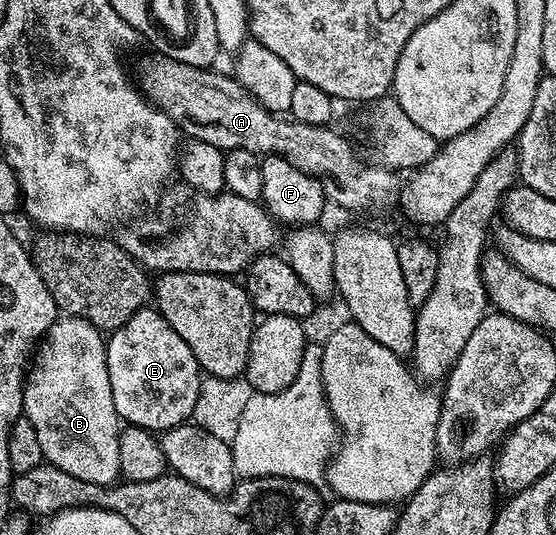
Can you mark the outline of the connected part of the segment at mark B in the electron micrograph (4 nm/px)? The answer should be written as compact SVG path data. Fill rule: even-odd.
M63 315L54 321L53 326L47 330L42 337L36 351L32 356L32 363L26 373L26 382L22 385L22 411L24 418L32 422L32 427L36 430L36 439L40 442L40 450L45 463L55 464L60 470L72 474L72 478L80 478L84 482L96 482L97 484L112 485L120 476L120 421L116 402L112 402L112 382L108 382L108 362L106 361L106 340L103 333L99 332L96 326L92 326L86 320L81 320L75 316Z

